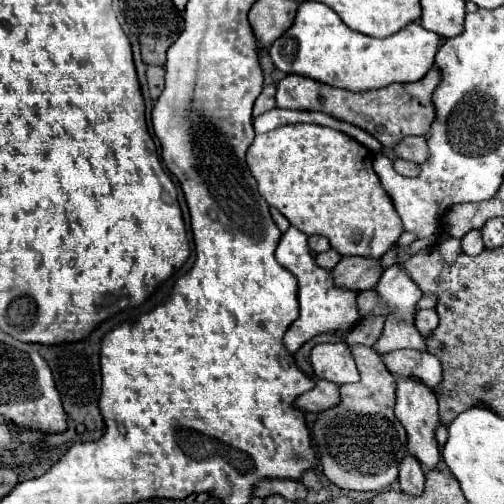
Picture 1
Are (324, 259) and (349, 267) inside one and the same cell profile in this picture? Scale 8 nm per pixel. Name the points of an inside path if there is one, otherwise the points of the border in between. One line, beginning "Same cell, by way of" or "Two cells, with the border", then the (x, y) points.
Two cells, with the border (331, 271), (340, 263), (340, 260), (342, 260), (343, 257)

